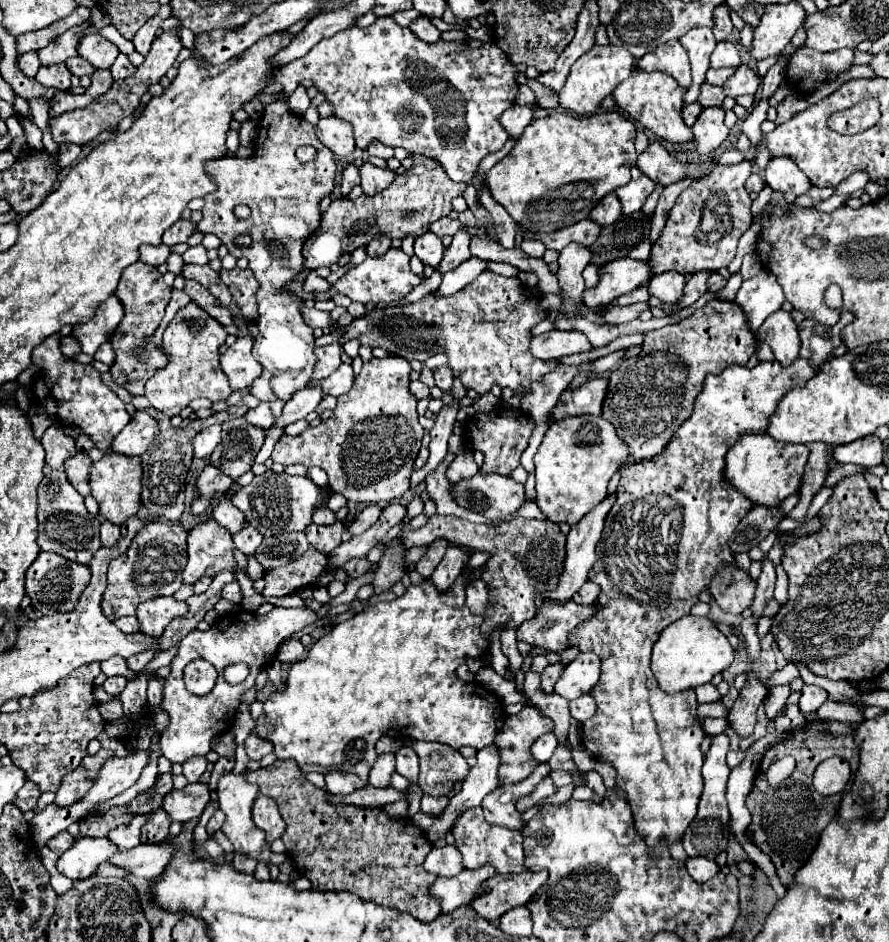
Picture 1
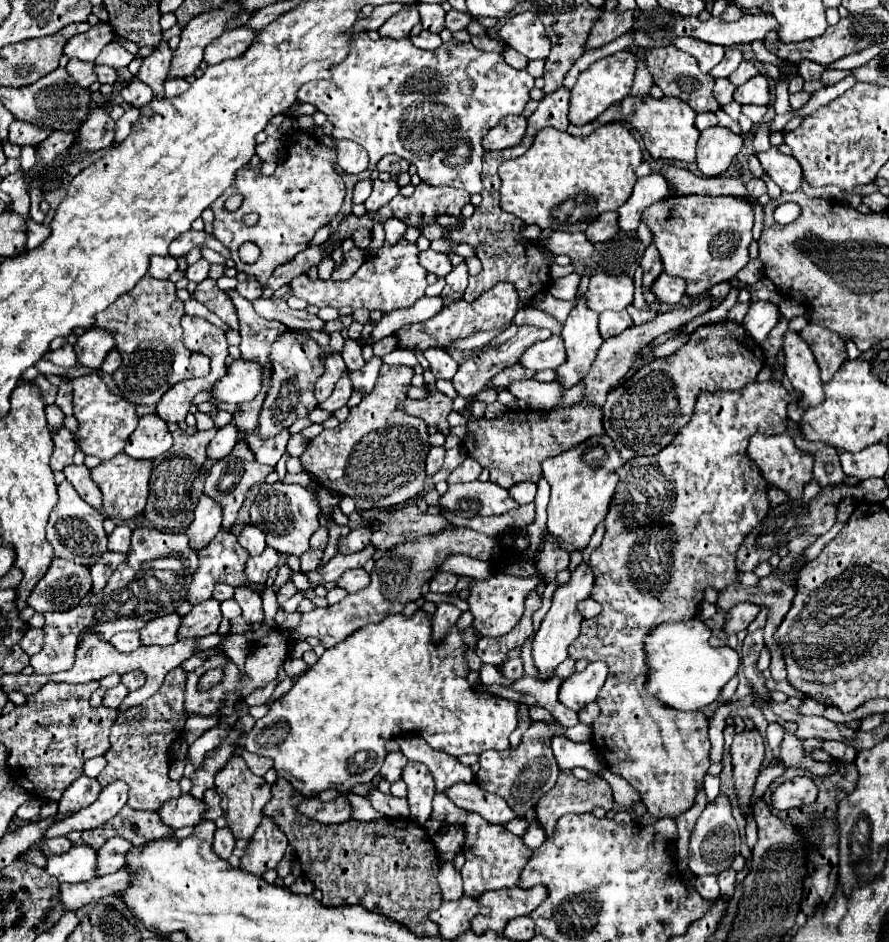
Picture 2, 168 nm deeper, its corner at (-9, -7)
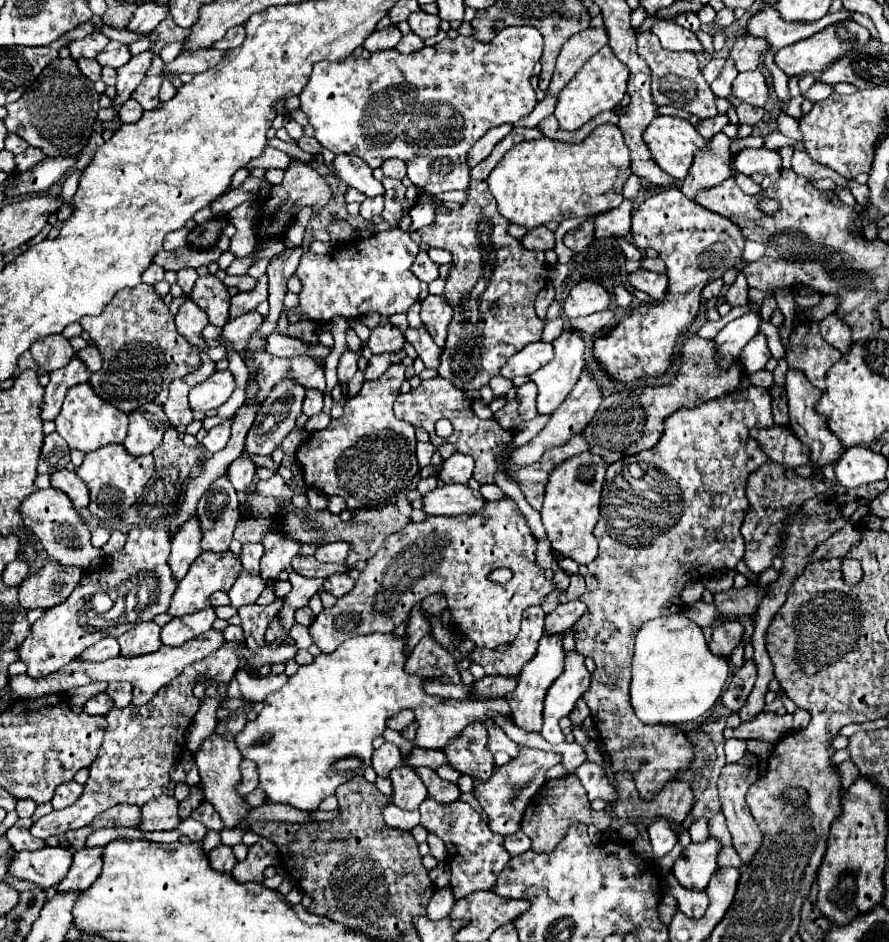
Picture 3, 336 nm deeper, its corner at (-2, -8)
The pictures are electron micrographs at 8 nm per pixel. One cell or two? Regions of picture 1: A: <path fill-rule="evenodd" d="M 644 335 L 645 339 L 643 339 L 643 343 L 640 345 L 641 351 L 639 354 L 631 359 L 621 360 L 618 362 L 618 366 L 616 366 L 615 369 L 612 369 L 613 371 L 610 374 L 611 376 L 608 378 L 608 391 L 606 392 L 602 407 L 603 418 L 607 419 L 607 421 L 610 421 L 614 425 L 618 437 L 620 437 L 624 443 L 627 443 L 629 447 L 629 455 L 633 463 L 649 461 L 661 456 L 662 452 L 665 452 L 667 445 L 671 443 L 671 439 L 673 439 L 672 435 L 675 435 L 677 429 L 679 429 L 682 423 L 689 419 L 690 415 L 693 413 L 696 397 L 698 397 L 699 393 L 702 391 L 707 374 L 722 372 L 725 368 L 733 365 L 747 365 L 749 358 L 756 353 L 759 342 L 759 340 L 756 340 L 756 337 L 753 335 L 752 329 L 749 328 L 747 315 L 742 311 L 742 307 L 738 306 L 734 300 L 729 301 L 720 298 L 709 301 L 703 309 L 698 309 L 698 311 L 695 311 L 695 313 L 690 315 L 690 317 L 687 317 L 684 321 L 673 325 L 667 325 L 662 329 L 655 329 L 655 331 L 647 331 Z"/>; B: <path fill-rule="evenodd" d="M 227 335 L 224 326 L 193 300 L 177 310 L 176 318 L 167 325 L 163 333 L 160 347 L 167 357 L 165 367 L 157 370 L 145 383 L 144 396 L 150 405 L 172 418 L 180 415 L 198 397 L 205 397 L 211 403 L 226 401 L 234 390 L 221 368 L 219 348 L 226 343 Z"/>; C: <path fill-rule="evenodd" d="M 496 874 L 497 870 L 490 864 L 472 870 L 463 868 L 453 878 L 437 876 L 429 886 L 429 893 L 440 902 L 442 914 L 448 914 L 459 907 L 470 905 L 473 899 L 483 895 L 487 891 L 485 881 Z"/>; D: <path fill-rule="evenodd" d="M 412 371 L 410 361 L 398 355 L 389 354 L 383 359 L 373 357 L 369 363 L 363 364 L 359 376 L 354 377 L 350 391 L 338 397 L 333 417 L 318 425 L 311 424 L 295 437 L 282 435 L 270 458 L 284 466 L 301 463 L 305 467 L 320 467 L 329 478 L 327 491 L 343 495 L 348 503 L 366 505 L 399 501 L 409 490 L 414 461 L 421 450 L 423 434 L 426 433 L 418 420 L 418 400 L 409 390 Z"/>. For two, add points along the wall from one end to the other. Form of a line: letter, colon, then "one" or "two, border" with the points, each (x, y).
A: one
B: one
C: one
D: one

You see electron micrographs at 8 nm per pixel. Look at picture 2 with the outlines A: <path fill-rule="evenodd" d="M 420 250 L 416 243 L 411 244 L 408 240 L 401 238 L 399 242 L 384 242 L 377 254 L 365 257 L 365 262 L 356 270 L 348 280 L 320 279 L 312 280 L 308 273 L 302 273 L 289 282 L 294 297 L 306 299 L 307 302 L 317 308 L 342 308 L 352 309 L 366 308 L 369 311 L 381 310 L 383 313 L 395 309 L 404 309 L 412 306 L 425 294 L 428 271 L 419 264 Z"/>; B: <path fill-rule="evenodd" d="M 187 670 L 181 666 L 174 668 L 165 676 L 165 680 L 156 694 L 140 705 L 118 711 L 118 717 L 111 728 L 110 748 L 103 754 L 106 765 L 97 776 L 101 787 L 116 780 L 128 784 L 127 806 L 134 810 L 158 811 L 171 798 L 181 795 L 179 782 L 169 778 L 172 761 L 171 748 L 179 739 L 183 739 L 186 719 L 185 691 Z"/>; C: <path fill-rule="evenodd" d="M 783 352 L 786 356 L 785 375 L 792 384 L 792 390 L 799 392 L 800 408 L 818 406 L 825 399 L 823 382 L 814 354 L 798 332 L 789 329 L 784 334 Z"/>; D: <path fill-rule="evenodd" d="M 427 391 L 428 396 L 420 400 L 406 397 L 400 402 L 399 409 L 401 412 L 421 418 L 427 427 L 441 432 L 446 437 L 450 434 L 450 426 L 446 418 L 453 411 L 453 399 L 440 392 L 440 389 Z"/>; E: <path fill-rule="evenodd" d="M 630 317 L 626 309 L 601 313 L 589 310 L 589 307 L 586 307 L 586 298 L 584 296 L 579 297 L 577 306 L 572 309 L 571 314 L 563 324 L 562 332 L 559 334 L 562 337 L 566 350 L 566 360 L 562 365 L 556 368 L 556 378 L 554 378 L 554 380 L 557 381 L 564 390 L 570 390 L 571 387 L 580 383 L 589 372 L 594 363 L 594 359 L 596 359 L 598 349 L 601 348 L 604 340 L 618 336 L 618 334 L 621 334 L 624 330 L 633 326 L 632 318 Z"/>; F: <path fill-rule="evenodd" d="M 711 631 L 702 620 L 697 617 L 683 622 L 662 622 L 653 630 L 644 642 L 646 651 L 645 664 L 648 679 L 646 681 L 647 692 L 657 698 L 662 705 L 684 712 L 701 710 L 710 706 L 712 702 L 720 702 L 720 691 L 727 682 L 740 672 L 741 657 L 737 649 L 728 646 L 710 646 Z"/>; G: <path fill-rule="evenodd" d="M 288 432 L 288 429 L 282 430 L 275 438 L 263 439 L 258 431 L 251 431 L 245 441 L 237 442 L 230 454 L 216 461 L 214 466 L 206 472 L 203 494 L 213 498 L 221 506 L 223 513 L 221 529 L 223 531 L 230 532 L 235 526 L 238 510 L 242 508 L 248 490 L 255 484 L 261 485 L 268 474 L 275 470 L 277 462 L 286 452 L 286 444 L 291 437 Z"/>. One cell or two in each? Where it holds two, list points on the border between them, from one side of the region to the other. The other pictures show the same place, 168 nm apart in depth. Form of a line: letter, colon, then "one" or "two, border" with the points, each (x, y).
A: one
B: one
C: one
D: one
E: two, border (599, 313), (598, 330), (603, 340)
F: one
G: two, border (245, 440), (249, 450), (259, 463), (273, 467)

